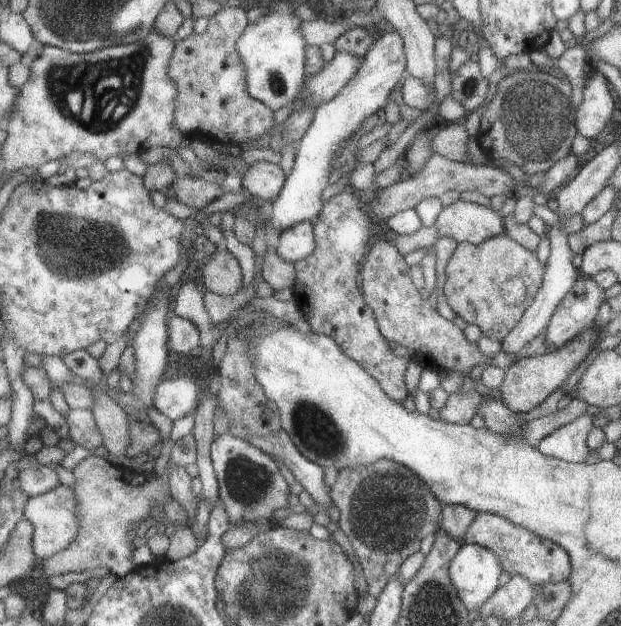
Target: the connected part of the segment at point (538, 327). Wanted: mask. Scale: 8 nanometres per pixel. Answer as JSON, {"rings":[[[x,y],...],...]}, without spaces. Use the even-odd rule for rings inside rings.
{"rings":[[[560,227],[550,228],[547,236],[550,241],[550,255],[546,262],[545,277],[541,290],[537,293],[534,303],[529,307],[521,322],[501,341],[502,350],[509,354],[518,354],[528,344],[531,344],[538,335],[549,326],[554,312],[558,309],[560,302],[570,293],[578,280],[578,268],[574,267],[574,252],[569,244],[569,233]]]}

